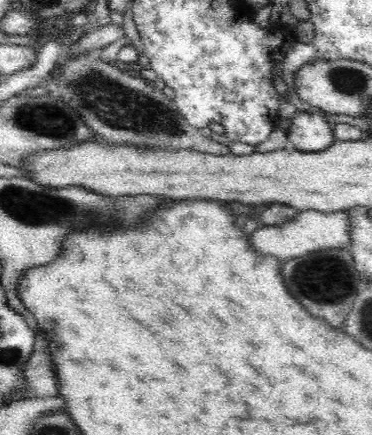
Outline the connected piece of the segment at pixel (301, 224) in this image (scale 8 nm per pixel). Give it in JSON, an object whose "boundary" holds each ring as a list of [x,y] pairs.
{"boundary":[[[297,210],[296,216],[276,224],[264,225],[249,236],[249,242],[260,255],[274,256],[282,262],[324,250],[349,250],[352,244],[351,226],[346,211],[320,212],[316,210]]]}

